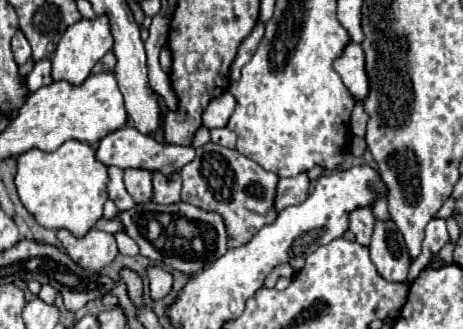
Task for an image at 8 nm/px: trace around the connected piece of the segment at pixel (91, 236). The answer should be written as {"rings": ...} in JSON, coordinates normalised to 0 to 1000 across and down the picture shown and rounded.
{"rings":[[[127,696],[123,720],[136,739],[145,775],[184,824],[197,824],[197,830],[218,824],[253,775],[248,720],[214,696],[192,696],[188,714],[179,720],[162,720],[153,702]]]}

